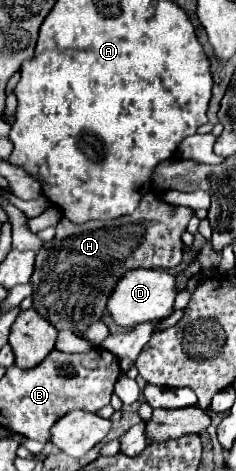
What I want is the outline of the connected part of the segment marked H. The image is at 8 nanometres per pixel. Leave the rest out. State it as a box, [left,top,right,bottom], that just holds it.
[32,194,194,334]

